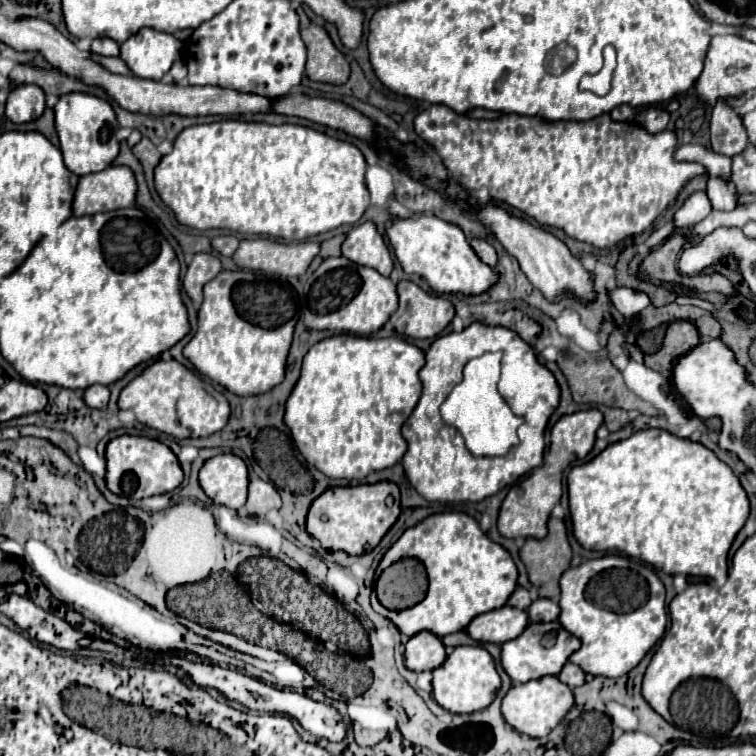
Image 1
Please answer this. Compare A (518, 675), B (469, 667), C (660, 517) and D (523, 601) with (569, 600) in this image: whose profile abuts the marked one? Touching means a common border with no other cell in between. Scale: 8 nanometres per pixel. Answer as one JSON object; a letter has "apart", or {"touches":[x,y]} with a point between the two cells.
{"A":{"touches":[572,635]},"B":"apart","C":{"touches":[633,558]},"D":"apart"}

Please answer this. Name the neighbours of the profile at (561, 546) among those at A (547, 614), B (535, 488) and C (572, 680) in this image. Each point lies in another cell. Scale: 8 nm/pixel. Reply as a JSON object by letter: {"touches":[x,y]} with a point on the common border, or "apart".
{"A":{"touches":[547,597]},"B":{"touches":[541,537]},"C":"apart"}

